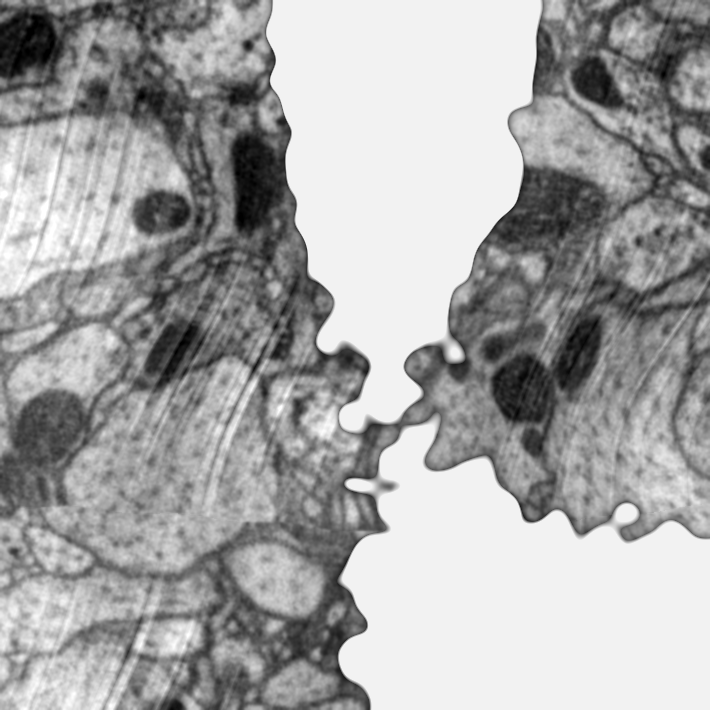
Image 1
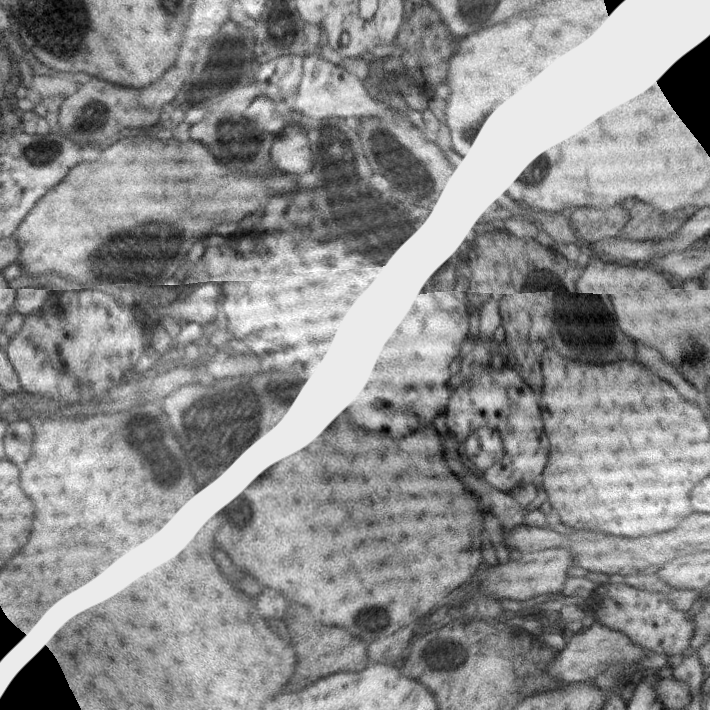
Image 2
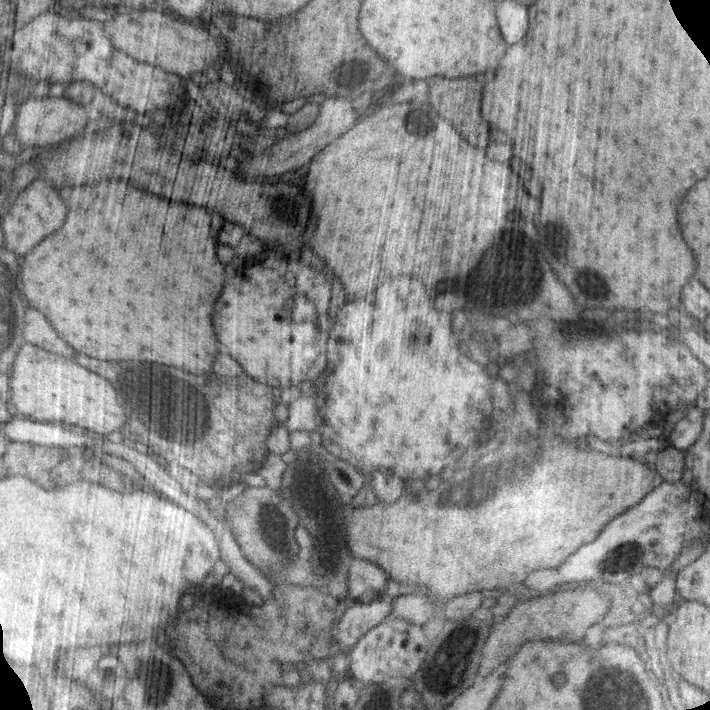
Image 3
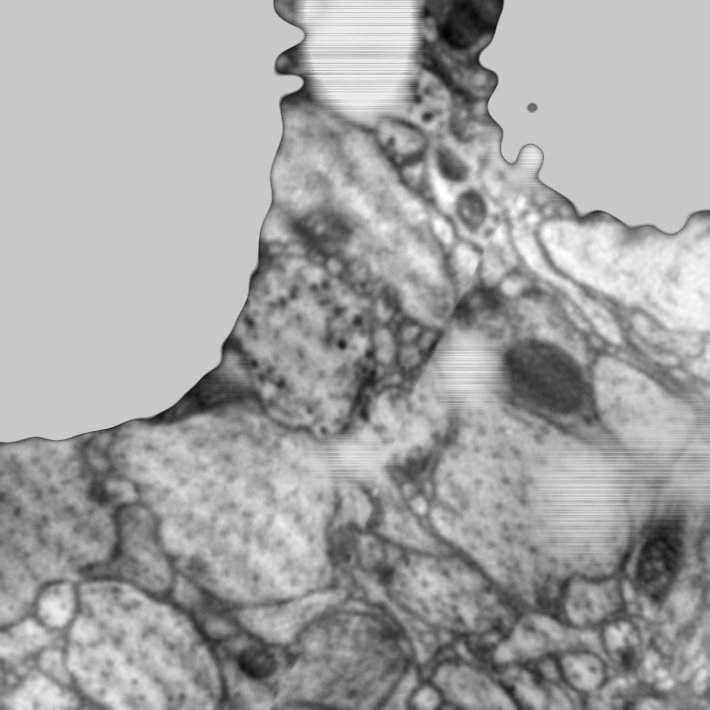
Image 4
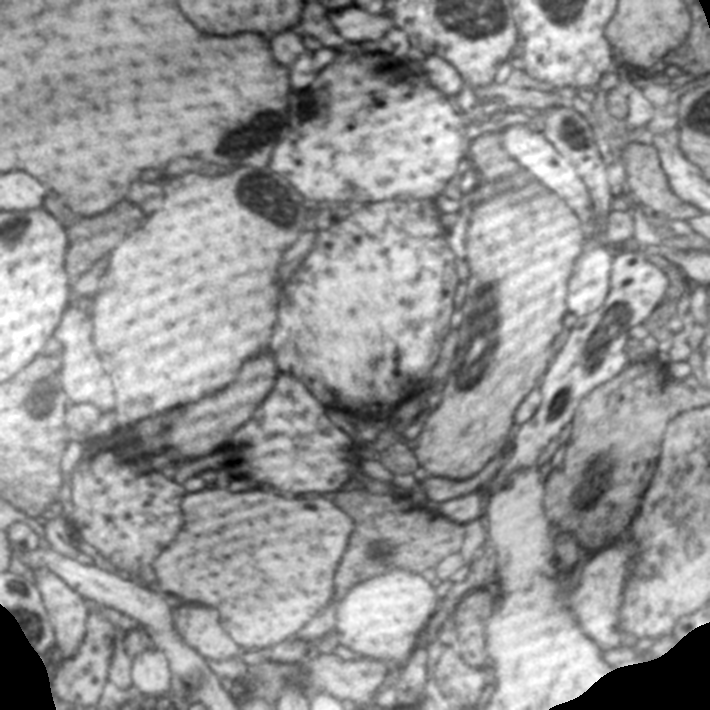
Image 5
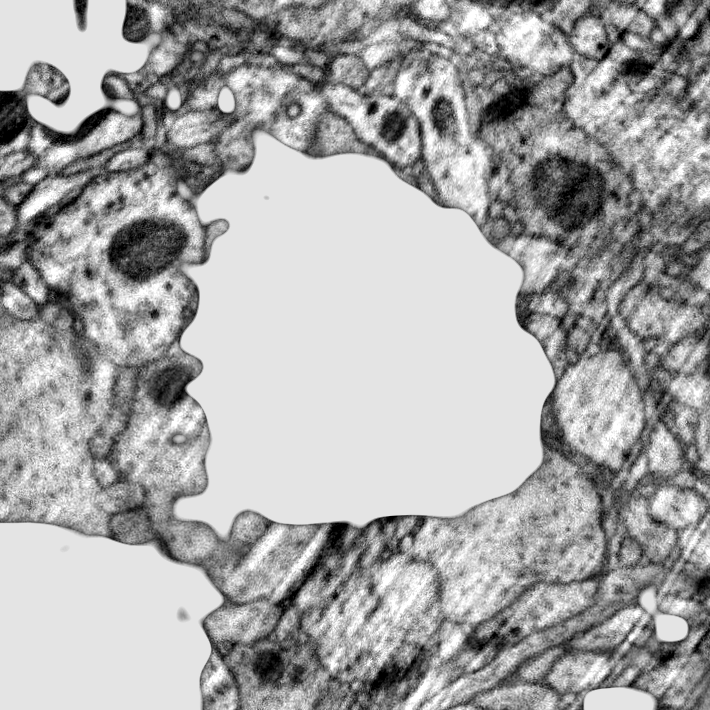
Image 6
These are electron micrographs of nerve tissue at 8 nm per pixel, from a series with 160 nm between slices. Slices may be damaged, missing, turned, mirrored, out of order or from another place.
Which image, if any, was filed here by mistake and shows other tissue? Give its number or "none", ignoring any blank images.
none

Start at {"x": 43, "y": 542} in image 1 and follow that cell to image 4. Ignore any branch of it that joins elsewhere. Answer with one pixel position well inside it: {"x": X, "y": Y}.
{"x": 584, "y": 603}

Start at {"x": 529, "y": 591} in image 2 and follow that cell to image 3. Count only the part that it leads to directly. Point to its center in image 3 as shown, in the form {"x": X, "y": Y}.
{"x": 295, "y": 150}

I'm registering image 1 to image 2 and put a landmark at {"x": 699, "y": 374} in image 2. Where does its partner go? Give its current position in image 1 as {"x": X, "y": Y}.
{"x": 54, "y": 441}

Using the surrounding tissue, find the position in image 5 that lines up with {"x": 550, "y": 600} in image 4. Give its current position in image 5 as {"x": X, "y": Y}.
{"x": 184, "y": 607}

